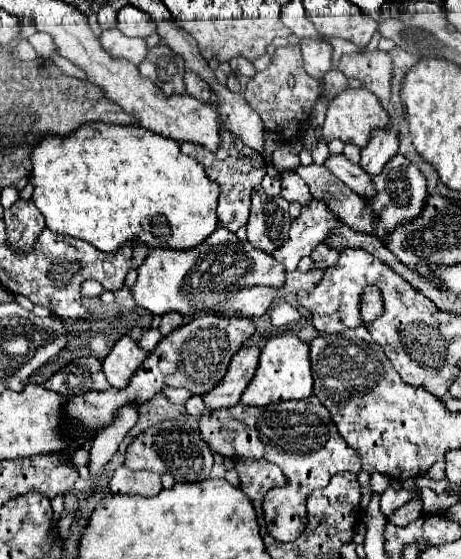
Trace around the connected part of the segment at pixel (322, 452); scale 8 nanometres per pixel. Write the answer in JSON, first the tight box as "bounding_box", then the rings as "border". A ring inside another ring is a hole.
{"bounding_box":[198,395,362,541],"border":[[[310,395],[310,399],[282,401],[268,407],[236,405],[208,411],[200,417],[198,427],[210,449],[222,457],[266,459],[276,463],[288,477],[286,486],[269,490],[262,504],[268,533],[278,541],[296,539],[306,527],[306,497],[314,489],[326,487],[336,473],[362,471],[358,451],[348,447],[342,435],[338,435],[328,409],[314,395]]]}

